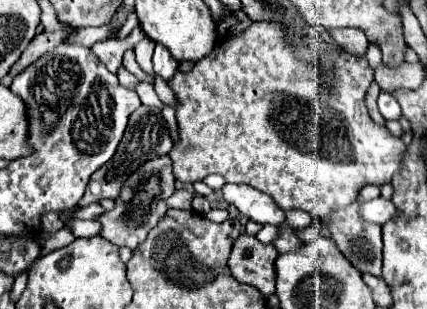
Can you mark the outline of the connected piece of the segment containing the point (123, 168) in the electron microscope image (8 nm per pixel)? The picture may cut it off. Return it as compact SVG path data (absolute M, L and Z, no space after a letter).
M140 107L134 111L134 115L130 115L130 123L126 127L126 133L114 153L114 157L110 159L110 163L104 163L88 181L88 189L84 193L84 199L80 199L78 207L86 207L90 203L96 203L104 197L114 199L114 195L120 193L122 183L132 175L134 169L140 167L140 163L144 163L146 159L158 157L158 155L166 155L172 149L172 139L168 135L168 125L166 119L162 117L162 111L156 107Z

